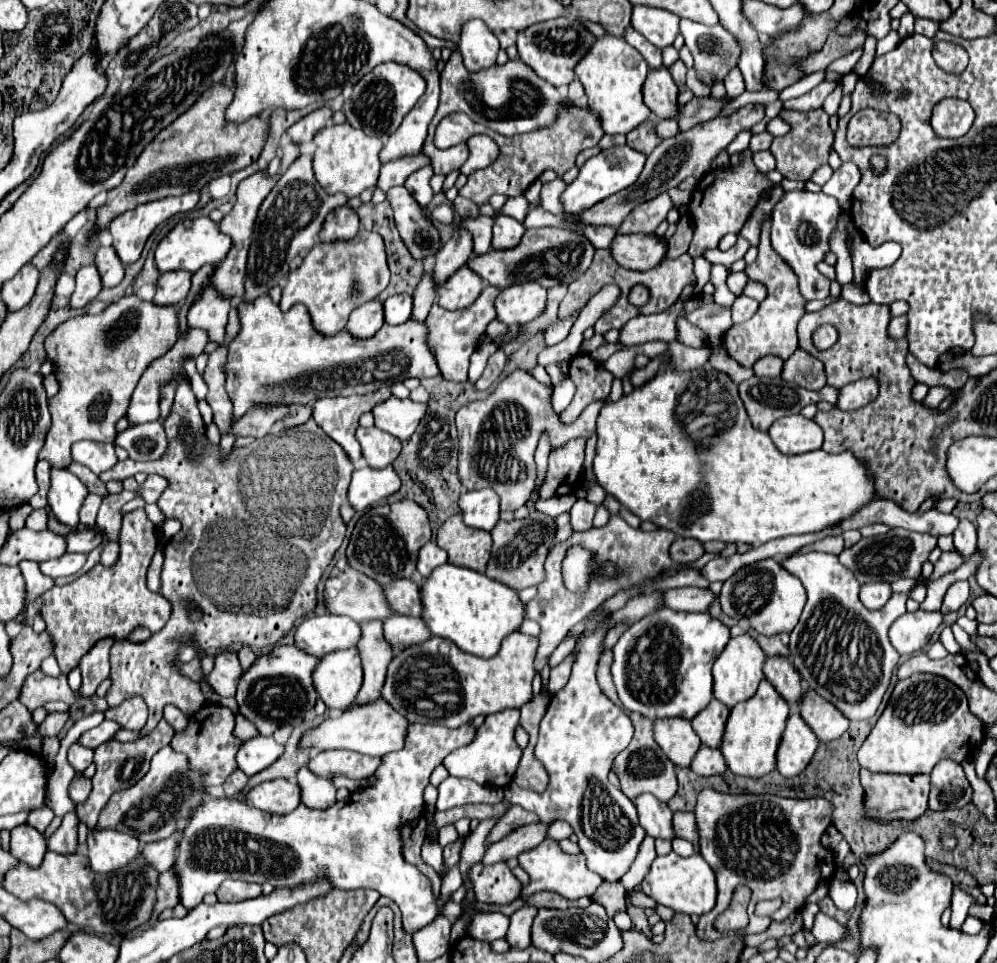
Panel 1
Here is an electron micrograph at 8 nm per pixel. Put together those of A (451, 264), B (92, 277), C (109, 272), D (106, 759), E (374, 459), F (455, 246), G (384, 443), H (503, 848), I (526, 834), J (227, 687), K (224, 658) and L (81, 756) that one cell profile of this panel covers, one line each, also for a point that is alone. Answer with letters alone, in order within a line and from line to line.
A F
B
C
D
E G
H I
J K
L

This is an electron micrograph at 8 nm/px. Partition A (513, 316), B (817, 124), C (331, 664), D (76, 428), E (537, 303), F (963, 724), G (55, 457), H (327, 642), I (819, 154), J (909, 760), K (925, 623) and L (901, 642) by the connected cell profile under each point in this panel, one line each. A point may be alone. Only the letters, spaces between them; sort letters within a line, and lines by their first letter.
A E
B I
C
D G
F J
H
K L

